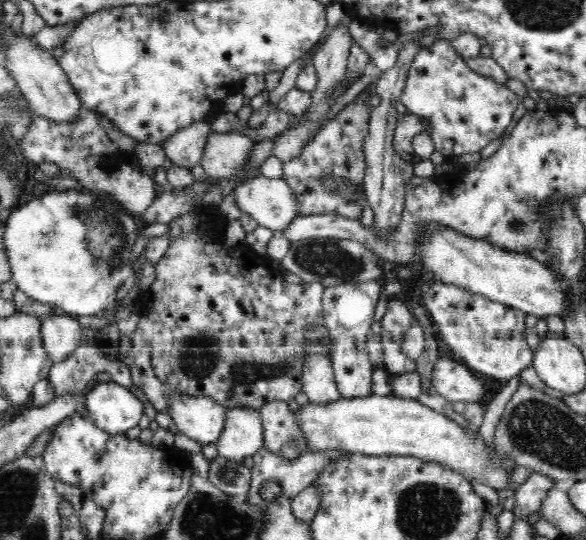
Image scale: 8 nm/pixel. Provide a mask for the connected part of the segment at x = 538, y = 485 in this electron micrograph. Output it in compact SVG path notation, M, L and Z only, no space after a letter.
M532 473L515 493L515 506L512 512L519 519L525 519L530 513L538 511L541 502L549 496L551 489L559 484L550 477L540 473Z

